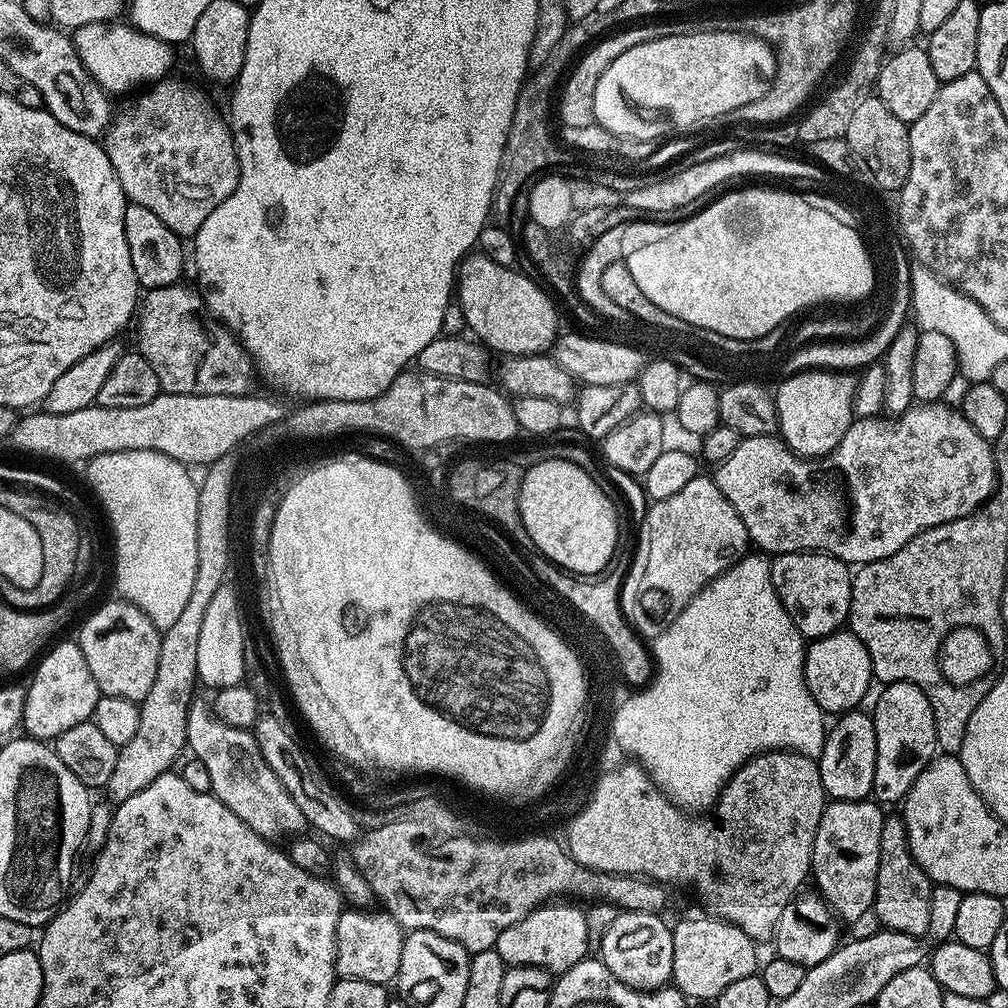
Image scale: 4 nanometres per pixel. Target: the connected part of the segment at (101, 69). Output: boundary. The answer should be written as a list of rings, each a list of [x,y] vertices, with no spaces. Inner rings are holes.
[[[87,24],[71,33],[76,53],[82,58],[88,72],[100,83],[100,87],[109,94],[115,94],[128,92],[139,84],[147,85],[149,82],[165,79],[172,62],[173,45],[145,37],[141,33],[133,32],[127,25],[124,27],[119,24]]]

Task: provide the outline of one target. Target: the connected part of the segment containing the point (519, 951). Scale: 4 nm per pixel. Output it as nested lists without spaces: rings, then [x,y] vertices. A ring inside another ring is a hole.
[[[549,902],[541,904],[526,918],[514,922],[498,934],[495,950],[505,965],[517,968],[544,968],[553,974],[564,972],[589,955],[587,911],[572,904]]]

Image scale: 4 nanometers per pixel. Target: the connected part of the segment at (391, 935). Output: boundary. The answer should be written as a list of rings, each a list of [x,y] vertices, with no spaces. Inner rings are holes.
[[[348,910],[341,915],[336,931],[336,971],[341,977],[391,985],[400,972],[405,929],[386,910]]]

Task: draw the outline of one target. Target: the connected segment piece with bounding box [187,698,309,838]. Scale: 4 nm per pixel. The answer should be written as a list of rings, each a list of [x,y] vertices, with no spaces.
[[[199,698],[188,705],[187,747],[190,752],[192,748],[194,759],[210,770],[212,795],[234,810],[234,814],[238,814],[250,830],[265,838],[277,838],[286,832],[303,833],[309,827],[308,820],[294,798],[290,798],[286,786],[282,786],[278,774],[266,766],[266,758],[262,758],[255,735],[247,728],[235,728],[228,724],[211,703],[208,705]]]

